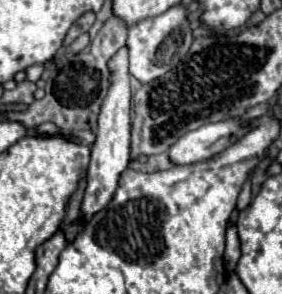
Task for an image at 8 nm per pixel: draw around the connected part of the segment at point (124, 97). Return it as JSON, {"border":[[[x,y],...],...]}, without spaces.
{"border":[[[122,47],[118,49],[108,63],[110,69],[110,91],[106,93],[106,99],[102,101],[100,115],[98,115],[98,127],[96,127],[96,141],[92,145],[92,159],[88,165],[88,187],[84,193],[82,201],[82,219],[90,219],[94,213],[104,209],[116,187],[120,173],[128,167],[130,163],[130,73],[128,73],[128,49]]]}

